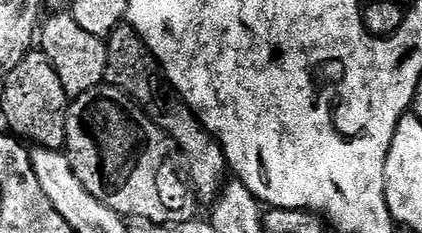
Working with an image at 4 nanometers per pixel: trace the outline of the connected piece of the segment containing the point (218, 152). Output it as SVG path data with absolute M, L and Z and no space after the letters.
M128 23L120 24L113 29L106 41L106 54L108 63L105 84L115 85L120 91L134 98L152 119L152 123L159 125L175 141L188 166L190 184L199 202L217 201L222 186L228 180L228 166L222 144L202 126L197 115L186 105L185 99L171 89L166 74L142 36Z

